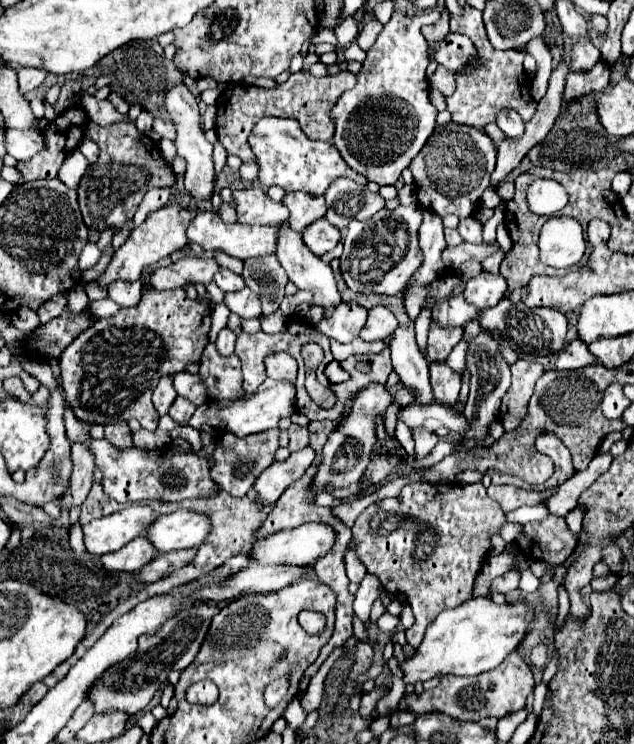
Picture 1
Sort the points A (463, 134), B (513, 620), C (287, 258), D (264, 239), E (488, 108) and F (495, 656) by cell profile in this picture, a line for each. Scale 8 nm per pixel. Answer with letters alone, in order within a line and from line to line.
A
B F
C
D
E

